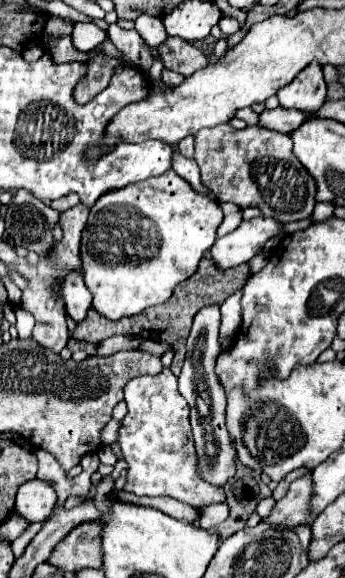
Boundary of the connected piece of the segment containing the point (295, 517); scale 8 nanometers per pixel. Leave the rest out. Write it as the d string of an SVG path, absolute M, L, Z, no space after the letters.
M311 472L297 478L283 500L279 500L265 522L295 526L311 520L311 496L313 496L313 478Z

